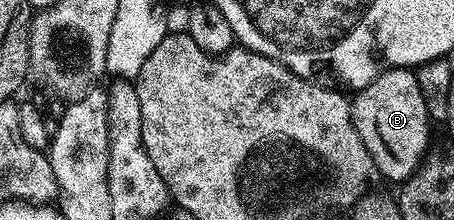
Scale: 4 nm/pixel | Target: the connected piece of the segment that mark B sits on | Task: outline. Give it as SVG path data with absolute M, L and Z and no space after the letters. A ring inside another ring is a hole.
M386 68L376 78L360 89L351 100L351 118L367 154L375 162L378 173L389 180L404 182L417 171L430 151L427 102L419 90L419 78L411 68Z

